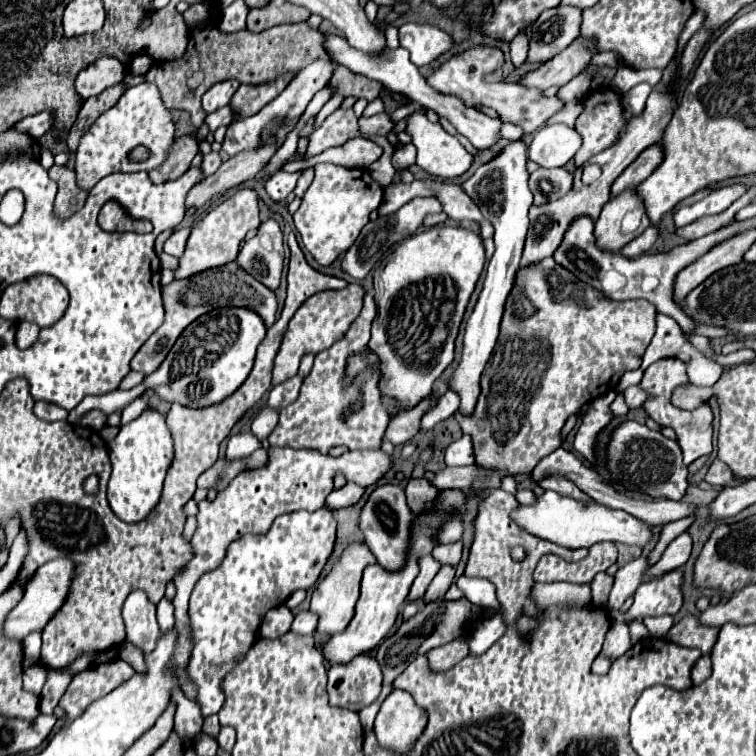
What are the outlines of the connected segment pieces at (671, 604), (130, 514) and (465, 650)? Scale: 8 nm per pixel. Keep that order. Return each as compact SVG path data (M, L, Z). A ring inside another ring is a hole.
M672 571L658 581L641 583L633 595L634 602L628 611L610 611L610 617L618 623L644 619L648 615L674 615L682 605L682 571Z
M144 409L132 423L120 427L114 441L108 443L112 477L108 483L108 501L112 511L126 523L142 521L158 503L164 475L172 463L172 437L164 415L156 409Z
M460 636L446 645L433 648L426 656L433 671L447 671L469 654L468 638Z

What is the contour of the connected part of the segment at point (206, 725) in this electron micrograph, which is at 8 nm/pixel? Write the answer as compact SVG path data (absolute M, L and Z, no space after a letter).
M214 714L206 717L203 722L202 732L216 738L220 732L221 725L219 723L218 715Z

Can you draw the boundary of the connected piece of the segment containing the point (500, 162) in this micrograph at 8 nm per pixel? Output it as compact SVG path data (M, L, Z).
M524 139L510 141L492 161L478 167L474 175L462 185L464 191L474 199L474 203L478 203L484 219L494 227L494 243L496 243L496 251L488 263L484 289L466 325L462 363L458 365L456 373L452 375L448 383L454 391L460 393L460 399L462 399L460 411L466 415L474 411L476 399L480 395L480 375L496 345L504 301L512 289L514 275L520 265L520 257L524 249L524 239L528 231L528 209L532 205L532 191L528 189L530 173L526 169L526 161L528 161L528 145L524 143Z

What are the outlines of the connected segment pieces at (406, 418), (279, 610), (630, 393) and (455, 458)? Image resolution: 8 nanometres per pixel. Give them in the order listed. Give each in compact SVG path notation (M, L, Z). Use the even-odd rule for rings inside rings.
M422 401L420 405L416 405L414 409L408 409L408 411L402 411L400 415L392 417L388 429L386 429L386 435L384 439L390 441L392 445L402 445L406 443L408 439L412 439L418 429L420 429L420 417L424 415L424 411L430 407L428 401Z
M278 605L276 609L272 609L266 617L264 617L264 623L260 627L260 635L262 637L268 637L268 639L274 639L274 637L280 637L284 633L290 631L290 625L292 625L292 611L286 607L286 605Z
M628 387L626 391L624 391L624 399L626 399L626 405L628 405L628 409L638 409L644 401L646 401L646 393L640 389L640 387Z
M462 435L458 441L450 443L446 447L446 465L448 467L460 467L460 465L472 465L472 439L468 435Z

